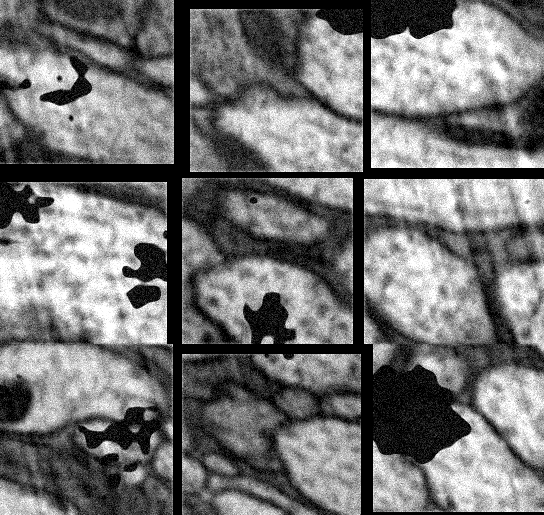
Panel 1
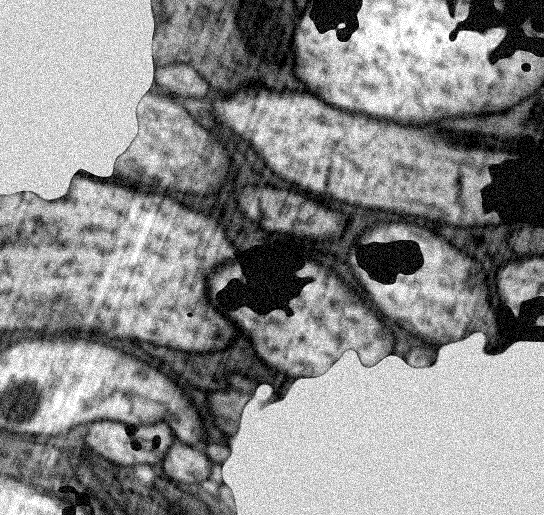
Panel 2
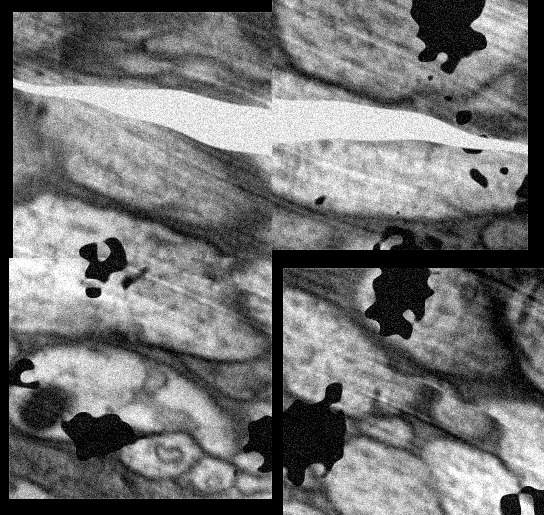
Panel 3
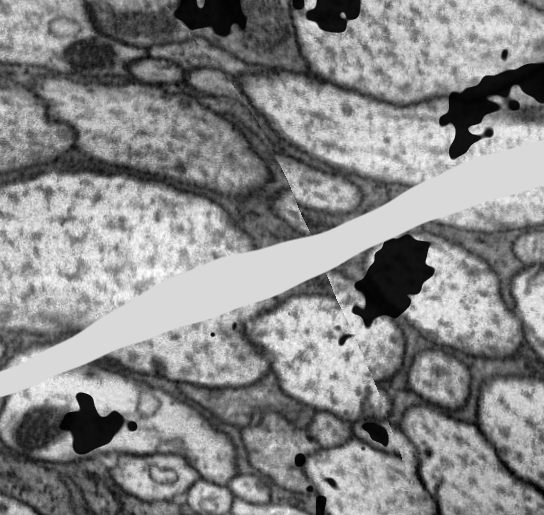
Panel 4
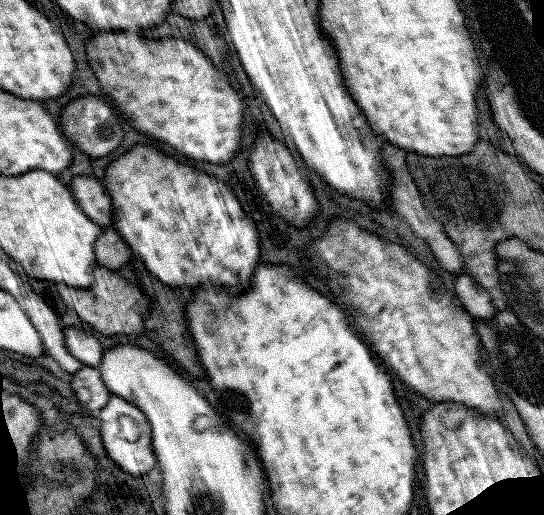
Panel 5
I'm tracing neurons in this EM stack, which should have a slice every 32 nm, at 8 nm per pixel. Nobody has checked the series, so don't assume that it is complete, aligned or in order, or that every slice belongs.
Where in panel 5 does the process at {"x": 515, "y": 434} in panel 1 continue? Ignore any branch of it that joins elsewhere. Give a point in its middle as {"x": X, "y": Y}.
{"x": 14, "y": 45}

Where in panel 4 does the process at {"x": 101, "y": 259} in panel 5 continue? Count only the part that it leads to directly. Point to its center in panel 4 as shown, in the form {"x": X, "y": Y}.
{"x": 329, "y": 431}

